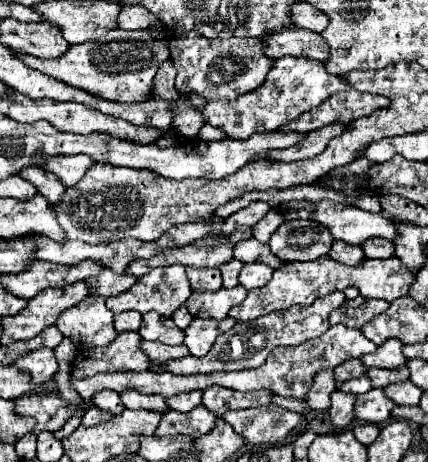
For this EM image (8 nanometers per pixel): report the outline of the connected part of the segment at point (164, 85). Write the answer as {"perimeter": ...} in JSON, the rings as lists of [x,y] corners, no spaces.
{"perimeter":[[[166,60],[166,64],[162,64],[162,68],[158,68],[158,76],[154,78],[154,98],[158,96],[158,98],[162,98],[162,100],[176,100],[178,96],[182,96],[182,94],[178,94],[178,90],[174,88],[174,78],[176,78],[176,68],[174,68],[172,60]]]}

